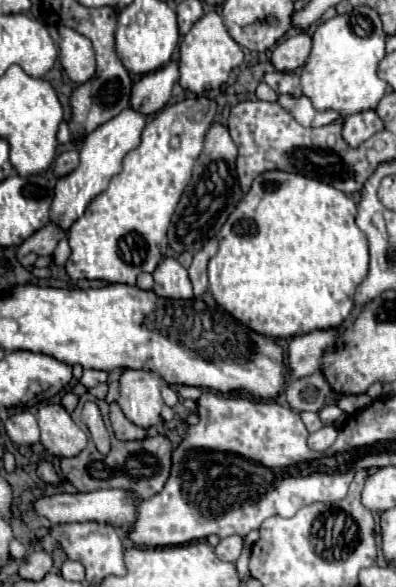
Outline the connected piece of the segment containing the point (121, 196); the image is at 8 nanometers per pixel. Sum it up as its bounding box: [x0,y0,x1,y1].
[66,98,218,284]

